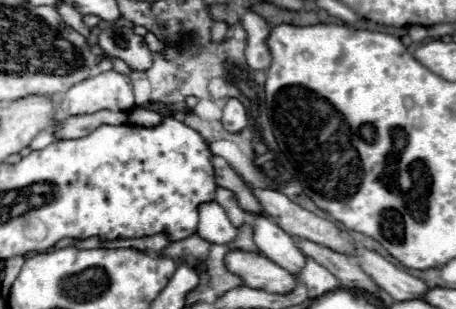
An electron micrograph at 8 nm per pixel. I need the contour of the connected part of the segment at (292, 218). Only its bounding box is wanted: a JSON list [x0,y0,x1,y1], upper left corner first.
[250,186,354,254]

